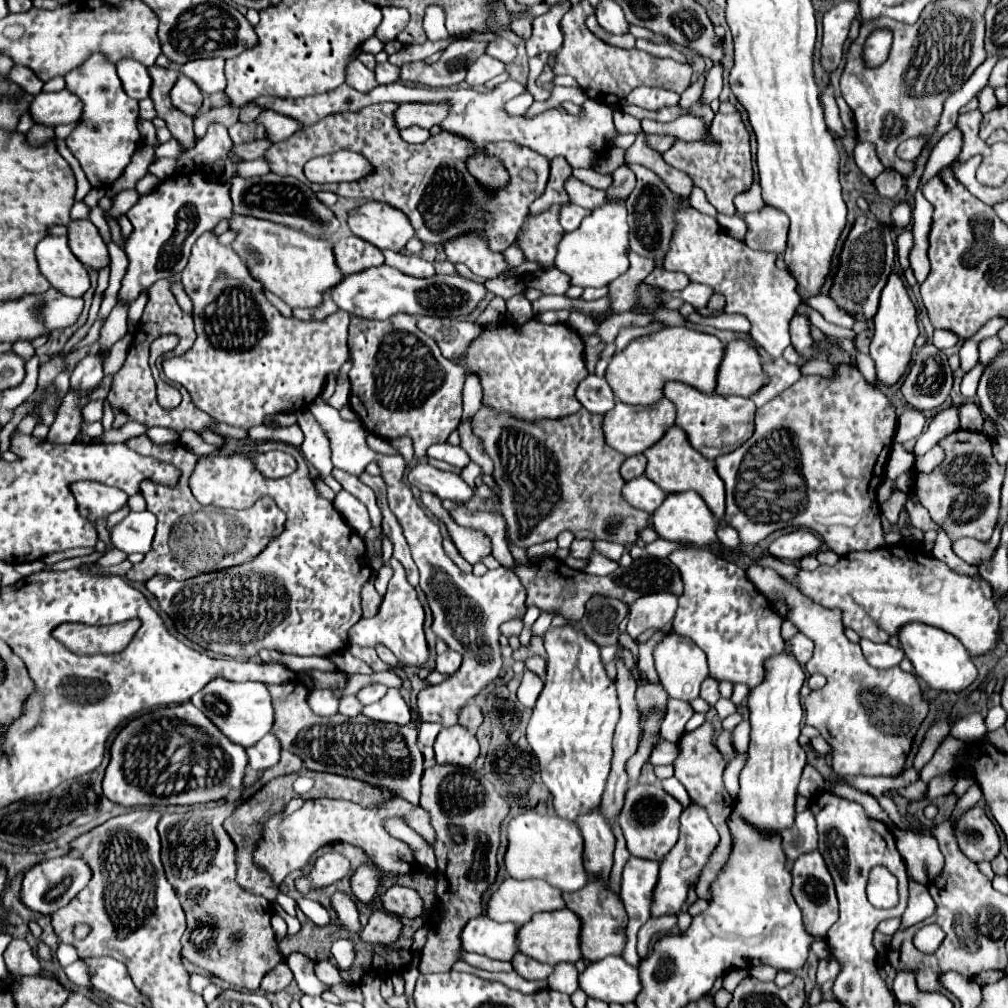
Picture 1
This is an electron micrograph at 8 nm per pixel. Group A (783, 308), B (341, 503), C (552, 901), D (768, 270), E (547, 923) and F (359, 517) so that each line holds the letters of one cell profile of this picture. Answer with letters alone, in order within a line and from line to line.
A D
B F
C
E

